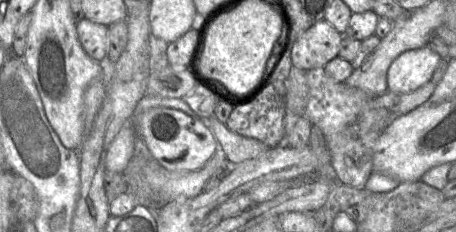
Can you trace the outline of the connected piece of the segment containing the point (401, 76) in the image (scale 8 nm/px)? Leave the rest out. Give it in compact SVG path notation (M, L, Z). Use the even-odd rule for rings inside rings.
M428 46L403 52L388 69L388 91L410 93L418 89L431 81L440 59Z

